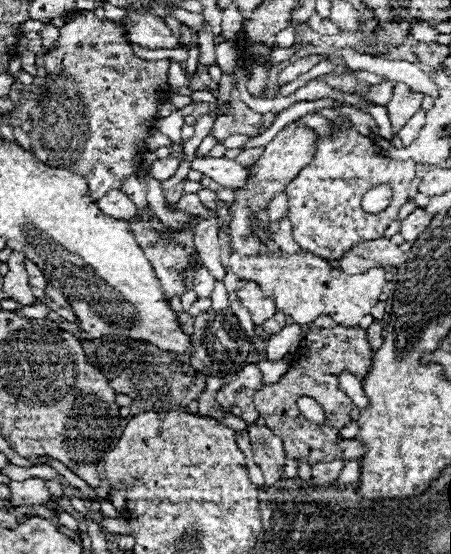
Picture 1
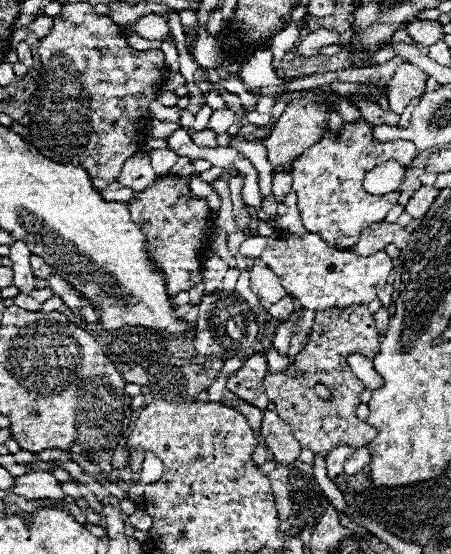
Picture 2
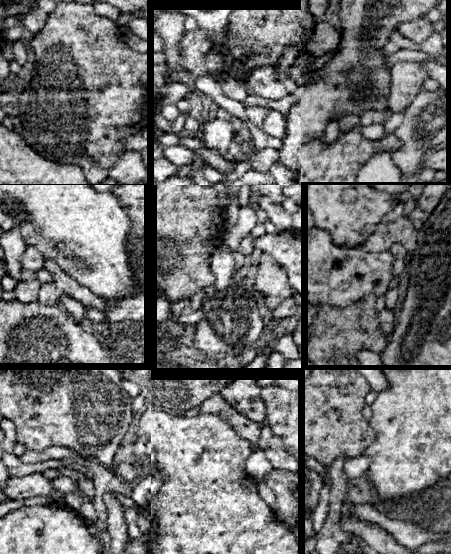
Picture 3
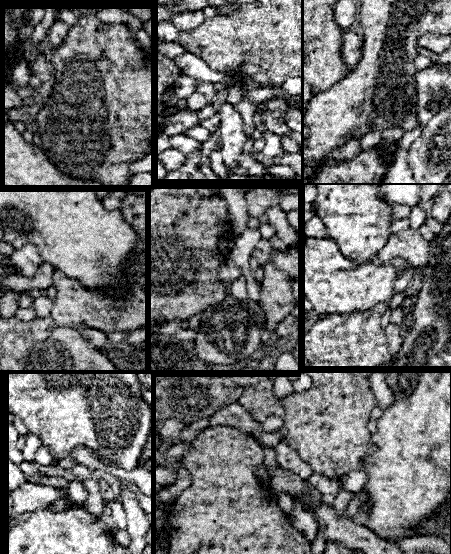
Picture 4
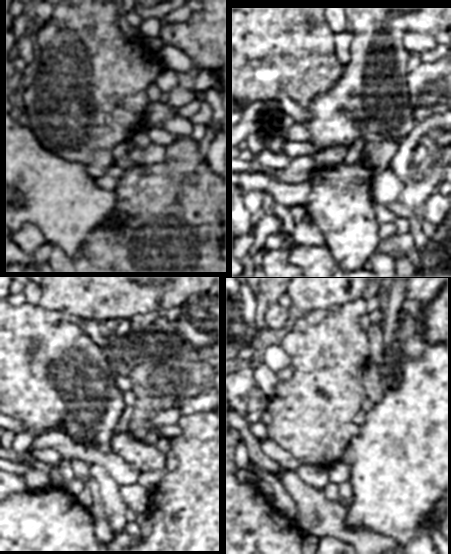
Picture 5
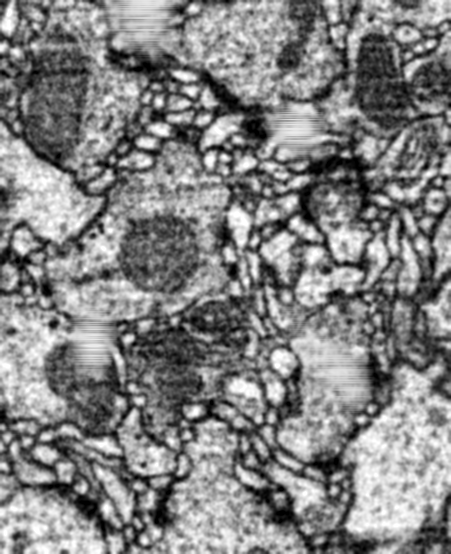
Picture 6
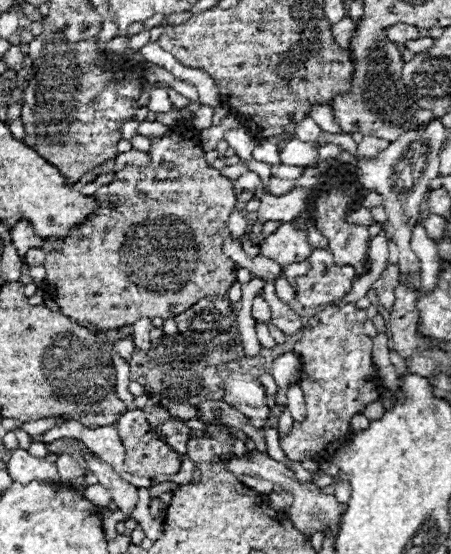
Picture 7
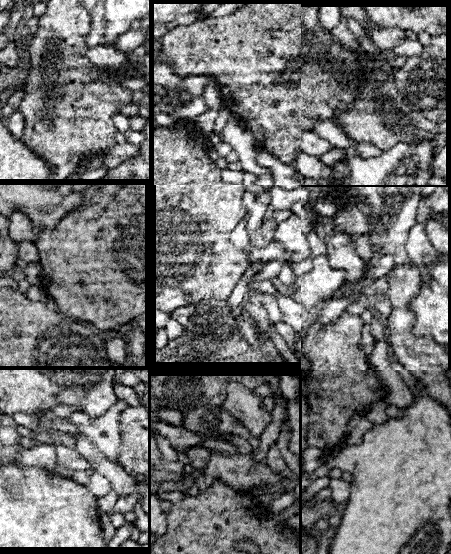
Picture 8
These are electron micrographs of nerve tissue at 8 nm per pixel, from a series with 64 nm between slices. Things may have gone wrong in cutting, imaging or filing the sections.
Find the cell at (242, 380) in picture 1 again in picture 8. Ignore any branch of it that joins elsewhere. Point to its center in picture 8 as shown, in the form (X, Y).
(247, 406)

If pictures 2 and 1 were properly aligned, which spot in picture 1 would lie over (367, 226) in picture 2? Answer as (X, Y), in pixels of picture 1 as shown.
(362, 245)

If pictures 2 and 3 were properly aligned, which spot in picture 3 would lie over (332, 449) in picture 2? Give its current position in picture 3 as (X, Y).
(336, 449)

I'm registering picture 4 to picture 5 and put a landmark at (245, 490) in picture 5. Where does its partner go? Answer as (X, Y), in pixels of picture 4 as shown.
(262, 504)

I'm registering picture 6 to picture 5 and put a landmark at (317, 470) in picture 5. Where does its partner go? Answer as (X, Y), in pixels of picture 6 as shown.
(320, 469)

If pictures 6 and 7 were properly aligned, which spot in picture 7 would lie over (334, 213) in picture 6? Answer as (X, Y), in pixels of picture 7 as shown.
(334, 213)

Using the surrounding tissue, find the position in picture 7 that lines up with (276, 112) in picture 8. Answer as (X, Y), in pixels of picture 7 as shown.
(272, 108)

